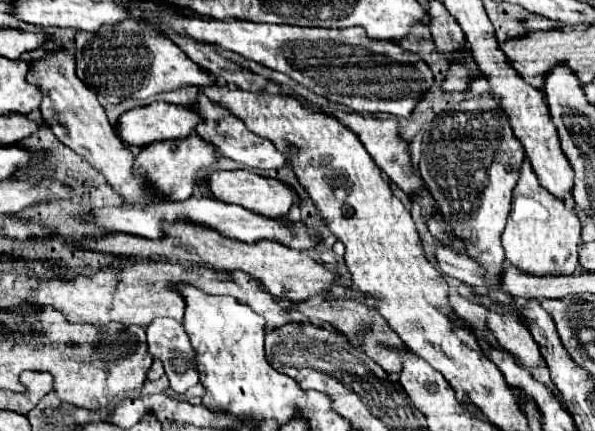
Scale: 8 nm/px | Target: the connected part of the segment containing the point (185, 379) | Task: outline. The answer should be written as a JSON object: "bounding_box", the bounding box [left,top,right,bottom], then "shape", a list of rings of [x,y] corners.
{"bounding_box":[147,318,199,392],"shape":[[[157,318],[147,326],[147,346],[153,360],[161,360],[175,392],[185,392],[199,382],[195,370],[195,350],[183,324],[171,318]]]}

